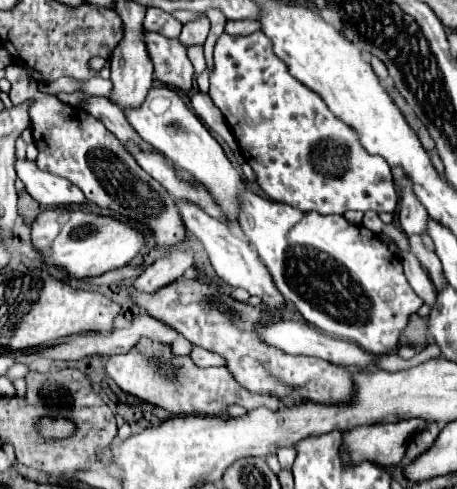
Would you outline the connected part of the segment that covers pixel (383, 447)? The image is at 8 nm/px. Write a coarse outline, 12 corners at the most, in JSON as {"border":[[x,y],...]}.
{"border":[[428,420],[376,422],[344,432],[348,456],[380,466],[404,458]]}

